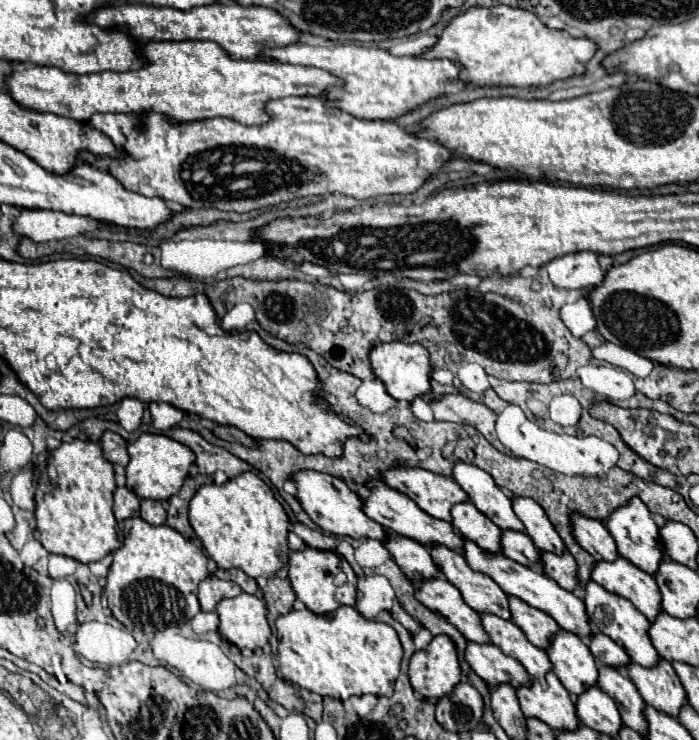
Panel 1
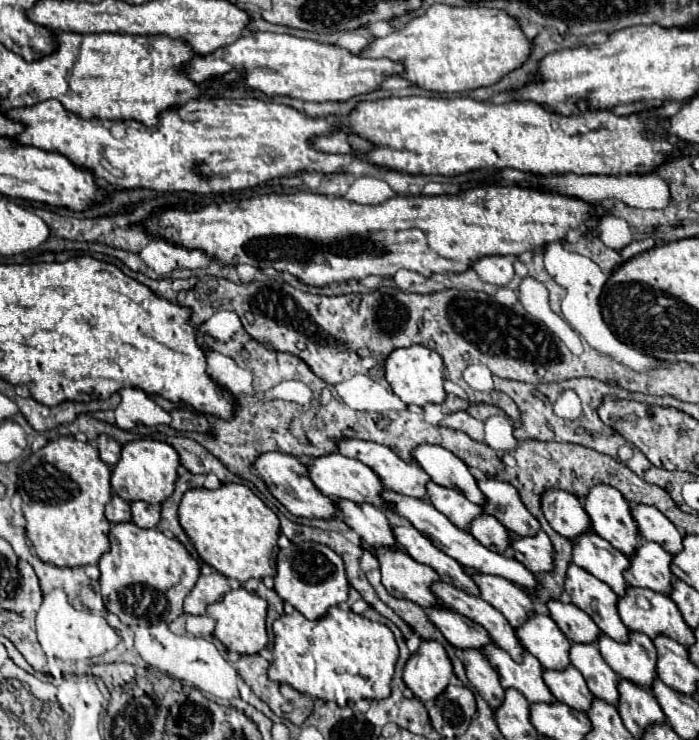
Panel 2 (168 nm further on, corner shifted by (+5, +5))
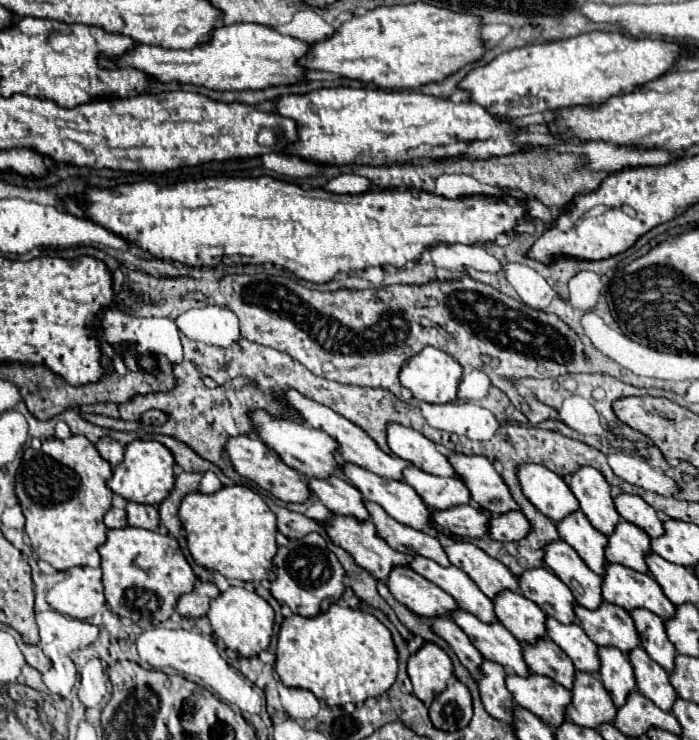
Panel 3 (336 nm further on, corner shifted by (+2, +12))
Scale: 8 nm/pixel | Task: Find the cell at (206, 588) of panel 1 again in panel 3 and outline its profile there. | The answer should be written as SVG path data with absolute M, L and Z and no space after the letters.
M197 582L197 586L183 594L177 604L177 612L185 618L205 616L209 610L209 602L219 596L219 588L213 582Z

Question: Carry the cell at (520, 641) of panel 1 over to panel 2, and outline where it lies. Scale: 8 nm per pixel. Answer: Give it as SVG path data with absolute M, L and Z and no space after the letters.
M434 581L430 585L430 589L434 591L436 599L440 599L442 603L446 603L448 607L452 607L454 611L458 611L460 615L466 615L468 619L472 619L474 623L482 625L490 639L502 647L512 659L522 659L522 651L524 647L520 645L520 641L514 635L514 627L506 621L506 617L496 611L490 603L486 603L484 599L476 597L476 595L468 595L462 589L444 583L444 581Z

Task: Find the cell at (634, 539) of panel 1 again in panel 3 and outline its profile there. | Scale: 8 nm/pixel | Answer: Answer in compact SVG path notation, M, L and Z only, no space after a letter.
M585 466L573 474L569 488L579 500L581 512L589 518L589 522L605 536L611 536L615 526L621 522L621 516L615 508L611 484L605 480L605 476L595 468Z

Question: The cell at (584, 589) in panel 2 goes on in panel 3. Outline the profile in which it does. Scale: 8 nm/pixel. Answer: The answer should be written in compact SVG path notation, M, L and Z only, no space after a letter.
M563 540L547 546L545 566L549 566L569 586L581 606L597 610L603 604L603 578L589 570L587 564L577 556L577 552Z

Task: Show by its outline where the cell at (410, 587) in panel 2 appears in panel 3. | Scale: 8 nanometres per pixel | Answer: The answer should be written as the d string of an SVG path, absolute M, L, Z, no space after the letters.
M335 516L333 522L325 522L325 528L327 528L329 538L335 544L339 544L341 548L345 548L361 568L369 570L381 582L387 582L389 572L393 568L397 568L397 566L405 566L407 568L411 564L411 560L413 560L413 556L405 556L405 554L389 548L389 544L377 534L377 528L375 528L375 524L371 520L357 522L357 520L347 518L347 516Z

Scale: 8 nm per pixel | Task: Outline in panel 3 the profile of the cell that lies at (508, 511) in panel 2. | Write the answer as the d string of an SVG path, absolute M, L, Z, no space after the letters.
M457 454L451 456L449 462L453 464L455 472L461 476L465 486L471 490L471 498L483 510L491 514L521 510L519 504L513 500L507 484L495 472L493 464L487 458Z

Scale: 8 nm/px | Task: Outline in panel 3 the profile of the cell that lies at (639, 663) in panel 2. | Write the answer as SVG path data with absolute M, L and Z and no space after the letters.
M605 602L601 604L601 608L597 608L597 612L575 606L575 614L585 634L597 646L613 646L619 648L623 654L629 654L631 650L641 646L635 622L631 614L621 606Z

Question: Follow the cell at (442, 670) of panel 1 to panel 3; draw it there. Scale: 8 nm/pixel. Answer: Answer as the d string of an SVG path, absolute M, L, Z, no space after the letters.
M425 642L407 662L407 674L411 678L411 684L413 684L413 694L425 702L425 704L431 704L447 686L447 680L453 676L453 664L451 664L451 658L447 656L447 652L443 648L439 648L437 644L433 642Z

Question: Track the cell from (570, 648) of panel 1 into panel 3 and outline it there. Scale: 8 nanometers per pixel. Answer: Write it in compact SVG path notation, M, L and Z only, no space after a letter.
M505 590L497 598L493 598L495 614L521 644L535 644L537 640L547 636L547 616L545 612L529 598Z

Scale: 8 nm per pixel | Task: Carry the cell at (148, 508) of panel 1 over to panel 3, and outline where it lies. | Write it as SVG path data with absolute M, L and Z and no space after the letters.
M129 502L127 504L127 522L129 522L129 526L157 530L157 526L159 526L159 510L157 510L157 506L151 506L151 504Z

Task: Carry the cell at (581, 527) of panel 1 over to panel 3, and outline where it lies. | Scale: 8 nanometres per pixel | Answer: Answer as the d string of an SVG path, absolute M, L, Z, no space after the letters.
M525 464L519 468L519 480L529 502L553 522L561 522L565 516L579 510L571 488L547 466Z

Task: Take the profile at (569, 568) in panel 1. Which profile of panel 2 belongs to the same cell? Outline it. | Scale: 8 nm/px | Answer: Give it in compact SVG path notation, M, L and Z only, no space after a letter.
M538 531L532 537L512 539L510 547L514 549L514 559L518 559L532 573L542 573L552 569L554 549L544 531Z

